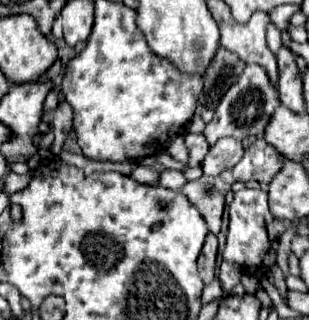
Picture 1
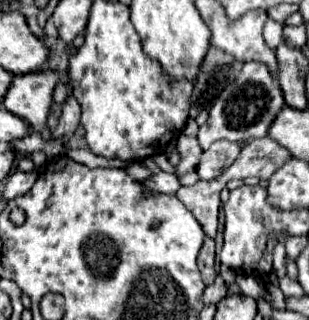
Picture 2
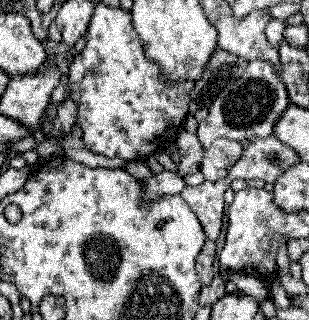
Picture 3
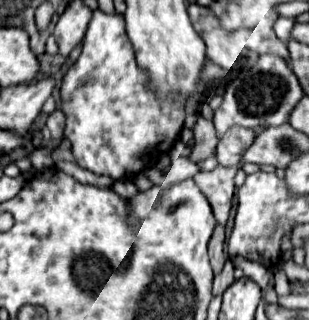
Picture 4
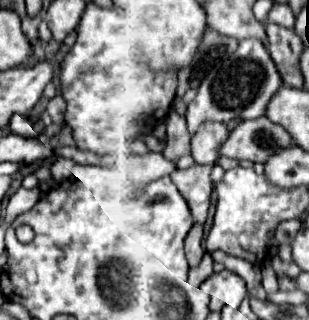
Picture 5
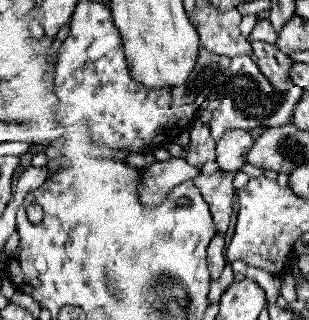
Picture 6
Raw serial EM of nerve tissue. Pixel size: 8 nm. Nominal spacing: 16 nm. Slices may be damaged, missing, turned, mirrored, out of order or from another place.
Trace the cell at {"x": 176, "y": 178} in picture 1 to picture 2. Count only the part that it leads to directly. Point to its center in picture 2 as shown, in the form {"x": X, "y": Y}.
{"x": 165, "y": 183}

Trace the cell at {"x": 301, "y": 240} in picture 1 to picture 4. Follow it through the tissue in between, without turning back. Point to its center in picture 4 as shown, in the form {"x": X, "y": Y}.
{"x": 302, "y": 232}

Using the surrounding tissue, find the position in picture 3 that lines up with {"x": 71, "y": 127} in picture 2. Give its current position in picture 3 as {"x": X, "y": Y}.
{"x": 67, "y": 127}

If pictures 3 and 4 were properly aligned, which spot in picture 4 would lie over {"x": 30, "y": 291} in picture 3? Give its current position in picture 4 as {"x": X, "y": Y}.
{"x": 8, "y": 301}

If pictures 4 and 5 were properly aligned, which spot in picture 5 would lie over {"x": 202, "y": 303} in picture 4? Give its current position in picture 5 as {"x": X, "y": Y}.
{"x": 197, "y": 317}

